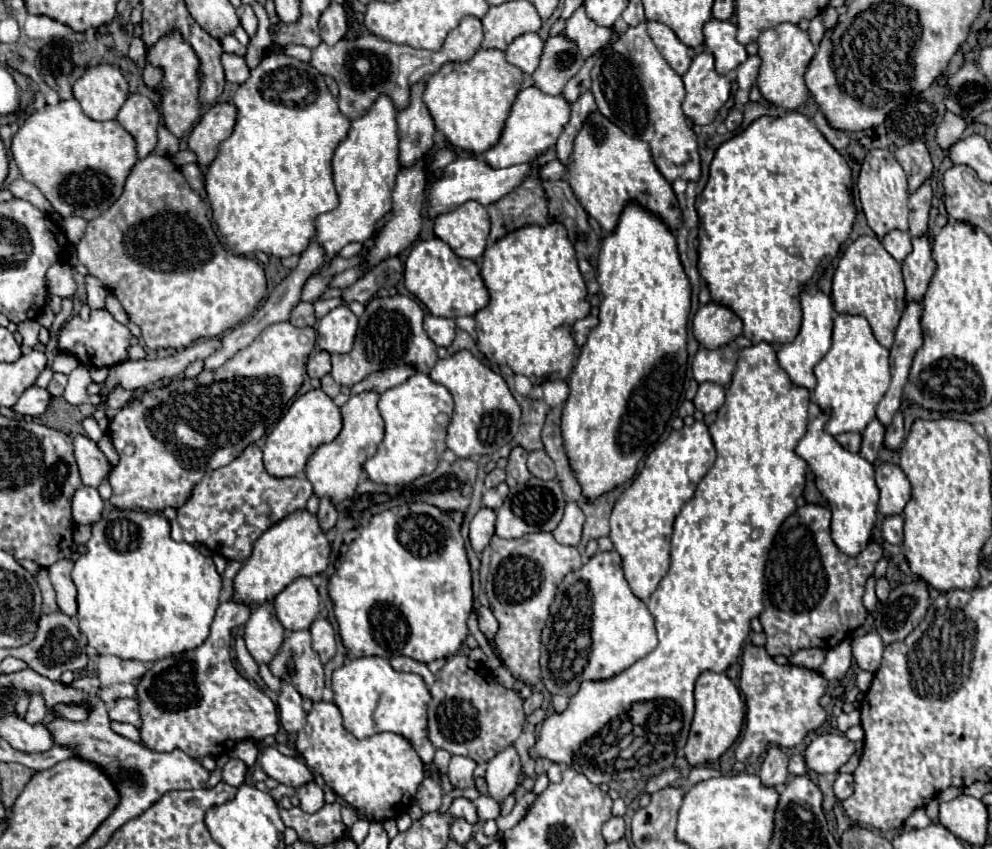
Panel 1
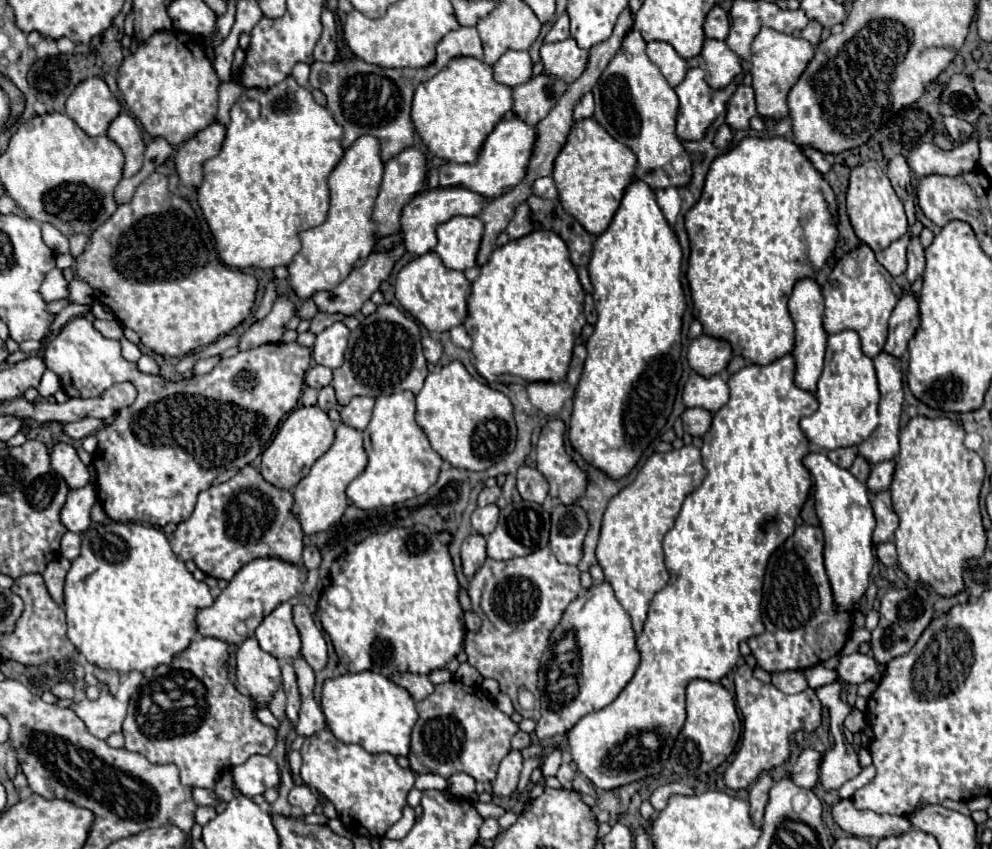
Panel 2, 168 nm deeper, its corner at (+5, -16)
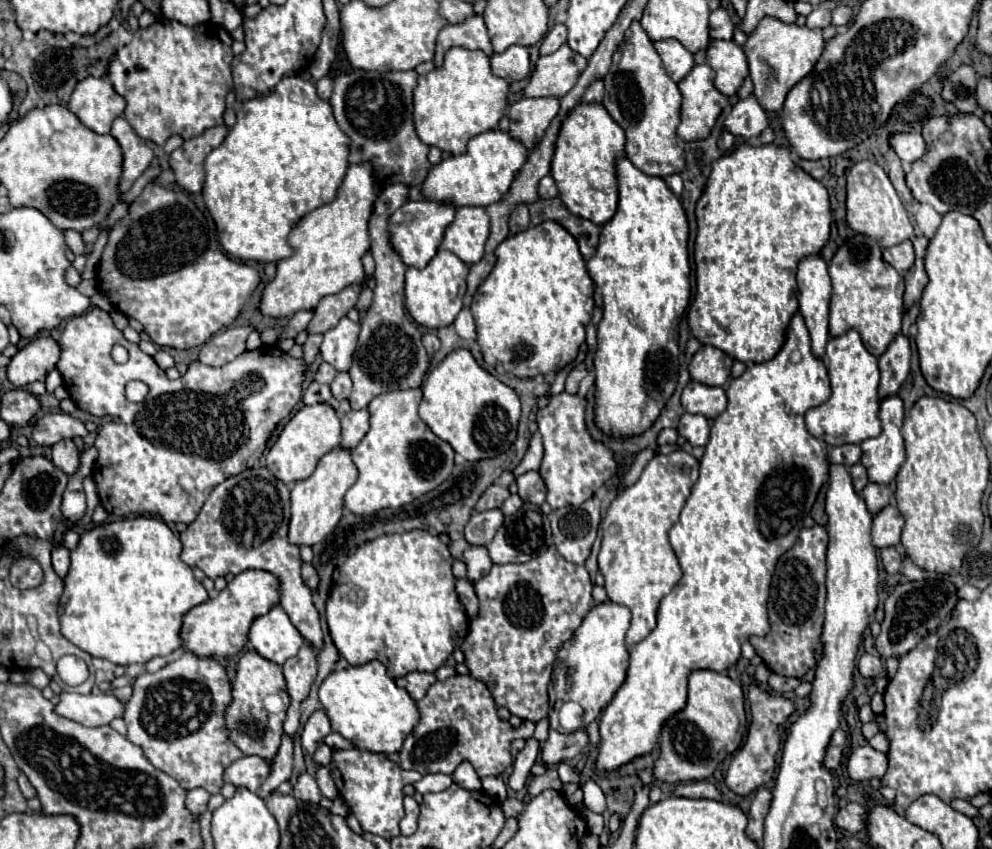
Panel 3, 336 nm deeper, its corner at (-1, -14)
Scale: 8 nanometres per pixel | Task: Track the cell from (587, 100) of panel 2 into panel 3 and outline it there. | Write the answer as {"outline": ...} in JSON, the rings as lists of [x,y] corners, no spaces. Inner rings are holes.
{"outline":[[[603,80],[591,82],[591,86],[583,94],[583,102],[601,102],[603,100]]]}

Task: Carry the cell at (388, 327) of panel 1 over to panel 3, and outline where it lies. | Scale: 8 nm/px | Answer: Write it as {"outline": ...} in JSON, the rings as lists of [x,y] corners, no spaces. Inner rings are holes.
{"outline":[[[405,184],[387,186],[373,202],[373,214],[369,218],[369,242],[371,242],[371,254],[375,258],[375,274],[373,274],[375,290],[373,290],[373,304],[361,322],[359,344],[353,356],[353,366],[349,370],[353,378],[353,392],[349,396],[353,410],[367,408],[367,404],[375,396],[389,390],[421,388],[423,376],[427,374],[429,356],[423,348],[421,332],[405,314],[403,280],[405,280],[407,266],[389,246],[389,232],[387,232],[389,216],[405,204],[407,194],[409,194],[409,188]]]}

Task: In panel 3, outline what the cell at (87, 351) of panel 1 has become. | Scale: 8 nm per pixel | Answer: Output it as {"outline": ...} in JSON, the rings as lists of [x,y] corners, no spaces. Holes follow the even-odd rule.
{"outline":[[[97,306],[81,316],[67,320],[59,338],[59,346],[61,360],[57,362],[57,370],[61,372],[65,388],[79,410],[93,416],[119,418],[119,422],[101,426],[95,440],[99,456],[93,466],[93,480],[97,484],[101,506],[115,516],[157,514],[167,524],[191,524],[217,484],[241,474],[247,468],[253,468],[253,464],[265,452],[267,440],[271,438],[275,426],[287,418],[295,404],[301,400],[303,382],[307,378],[303,360],[291,358],[277,346],[261,346],[237,356],[233,362],[221,368],[211,368],[195,360],[189,364],[185,376],[169,380],[151,356],[143,354],[137,344],[125,340],[123,332],[115,328],[109,312]],[[113,344],[121,344],[129,352],[129,360],[123,366],[115,364],[111,358]],[[129,380],[141,380],[149,386],[149,394],[143,404],[131,404],[125,400],[123,386]]]}

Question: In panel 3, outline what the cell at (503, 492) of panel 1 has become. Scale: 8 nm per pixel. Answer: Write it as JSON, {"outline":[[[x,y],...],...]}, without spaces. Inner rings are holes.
{"outline":[[[501,510],[473,512],[471,520],[465,526],[465,540],[471,546],[487,546],[501,524],[503,524]]]}

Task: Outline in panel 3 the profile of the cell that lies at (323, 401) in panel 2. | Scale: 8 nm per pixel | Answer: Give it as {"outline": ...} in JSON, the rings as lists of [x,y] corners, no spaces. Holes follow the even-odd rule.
{"outline":[[[339,372],[335,376],[335,382],[331,382],[331,392],[337,400],[345,400],[351,394],[351,386],[353,386],[353,382],[351,382],[349,372]]]}

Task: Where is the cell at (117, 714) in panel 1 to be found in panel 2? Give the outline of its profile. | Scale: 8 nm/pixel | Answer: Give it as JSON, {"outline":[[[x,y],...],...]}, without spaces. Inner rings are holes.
{"outline":[[[105,688],[95,702],[83,698],[81,702],[73,704],[71,710],[85,722],[89,732],[101,740],[121,732],[121,724],[127,716],[127,704],[115,700]]]}

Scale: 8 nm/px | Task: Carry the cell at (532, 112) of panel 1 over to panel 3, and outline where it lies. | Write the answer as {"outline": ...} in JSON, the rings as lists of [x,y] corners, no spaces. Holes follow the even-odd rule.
{"outline":[[[489,130],[467,142],[467,152],[449,156],[429,170],[423,182],[423,198],[429,202],[447,202],[453,208],[459,206],[489,206],[497,202],[515,180],[517,172],[527,160],[527,150],[521,142],[513,140],[507,132]]]}

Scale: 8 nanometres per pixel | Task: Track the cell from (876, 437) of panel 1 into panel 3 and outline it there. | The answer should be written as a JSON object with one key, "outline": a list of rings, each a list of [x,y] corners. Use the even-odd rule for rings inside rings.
{"outline":[[[855,464],[855,466],[849,468],[849,474],[851,474],[851,480],[853,480],[855,492],[859,494],[859,492],[865,488],[865,484],[869,482],[869,480],[867,480],[867,470],[865,470],[863,464]]]}

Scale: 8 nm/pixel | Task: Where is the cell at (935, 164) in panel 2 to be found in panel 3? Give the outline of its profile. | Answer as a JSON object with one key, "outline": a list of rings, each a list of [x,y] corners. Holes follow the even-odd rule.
{"outline":[[[895,132],[889,138],[889,144],[897,152],[897,156],[901,158],[903,164],[911,164],[911,162],[919,160],[925,152],[925,142],[923,142],[921,134],[913,134],[913,132]]]}

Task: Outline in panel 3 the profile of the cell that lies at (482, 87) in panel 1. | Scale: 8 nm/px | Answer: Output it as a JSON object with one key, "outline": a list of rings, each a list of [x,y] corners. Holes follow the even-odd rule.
{"outline":[[[459,46],[451,48],[445,54],[443,66],[433,68],[425,76],[419,76],[419,84],[413,90],[413,120],[415,120],[417,136],[427,146],[437,146],[439,150],[445,150],[449,154],[463,154],[467,148],[467,142],[475,134],[483,134],[487,130],[497,128],[507,108],[507,96],[509,96],[509,82],[491,72],[489,58],[481,50],[467,50]]]}

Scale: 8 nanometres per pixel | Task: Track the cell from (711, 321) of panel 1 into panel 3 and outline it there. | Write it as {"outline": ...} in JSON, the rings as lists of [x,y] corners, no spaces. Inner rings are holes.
{"outline":[[[703,346],[693,356],[689,364],[689,374],[693,380],[707,386],[725,386],[731,376],[731,364],[733,360],[725,352],[713,346]]]}

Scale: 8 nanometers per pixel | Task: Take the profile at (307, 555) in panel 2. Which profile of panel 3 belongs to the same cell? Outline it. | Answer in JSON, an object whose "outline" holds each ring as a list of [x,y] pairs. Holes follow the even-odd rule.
{"outline":[[[303,564],[303,568],[301,568],[301,576],[303,576],[303,582],[305,582],[311,590],[317,588],[319,578],[317,578],[317,570],[315,570],[311,564]]]}

